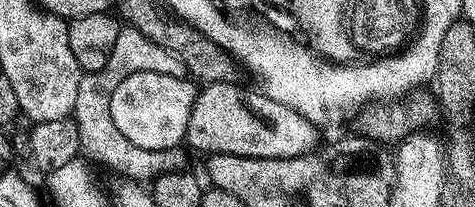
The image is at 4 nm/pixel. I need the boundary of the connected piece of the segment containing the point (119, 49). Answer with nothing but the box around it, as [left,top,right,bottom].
[72,25,187,183]

